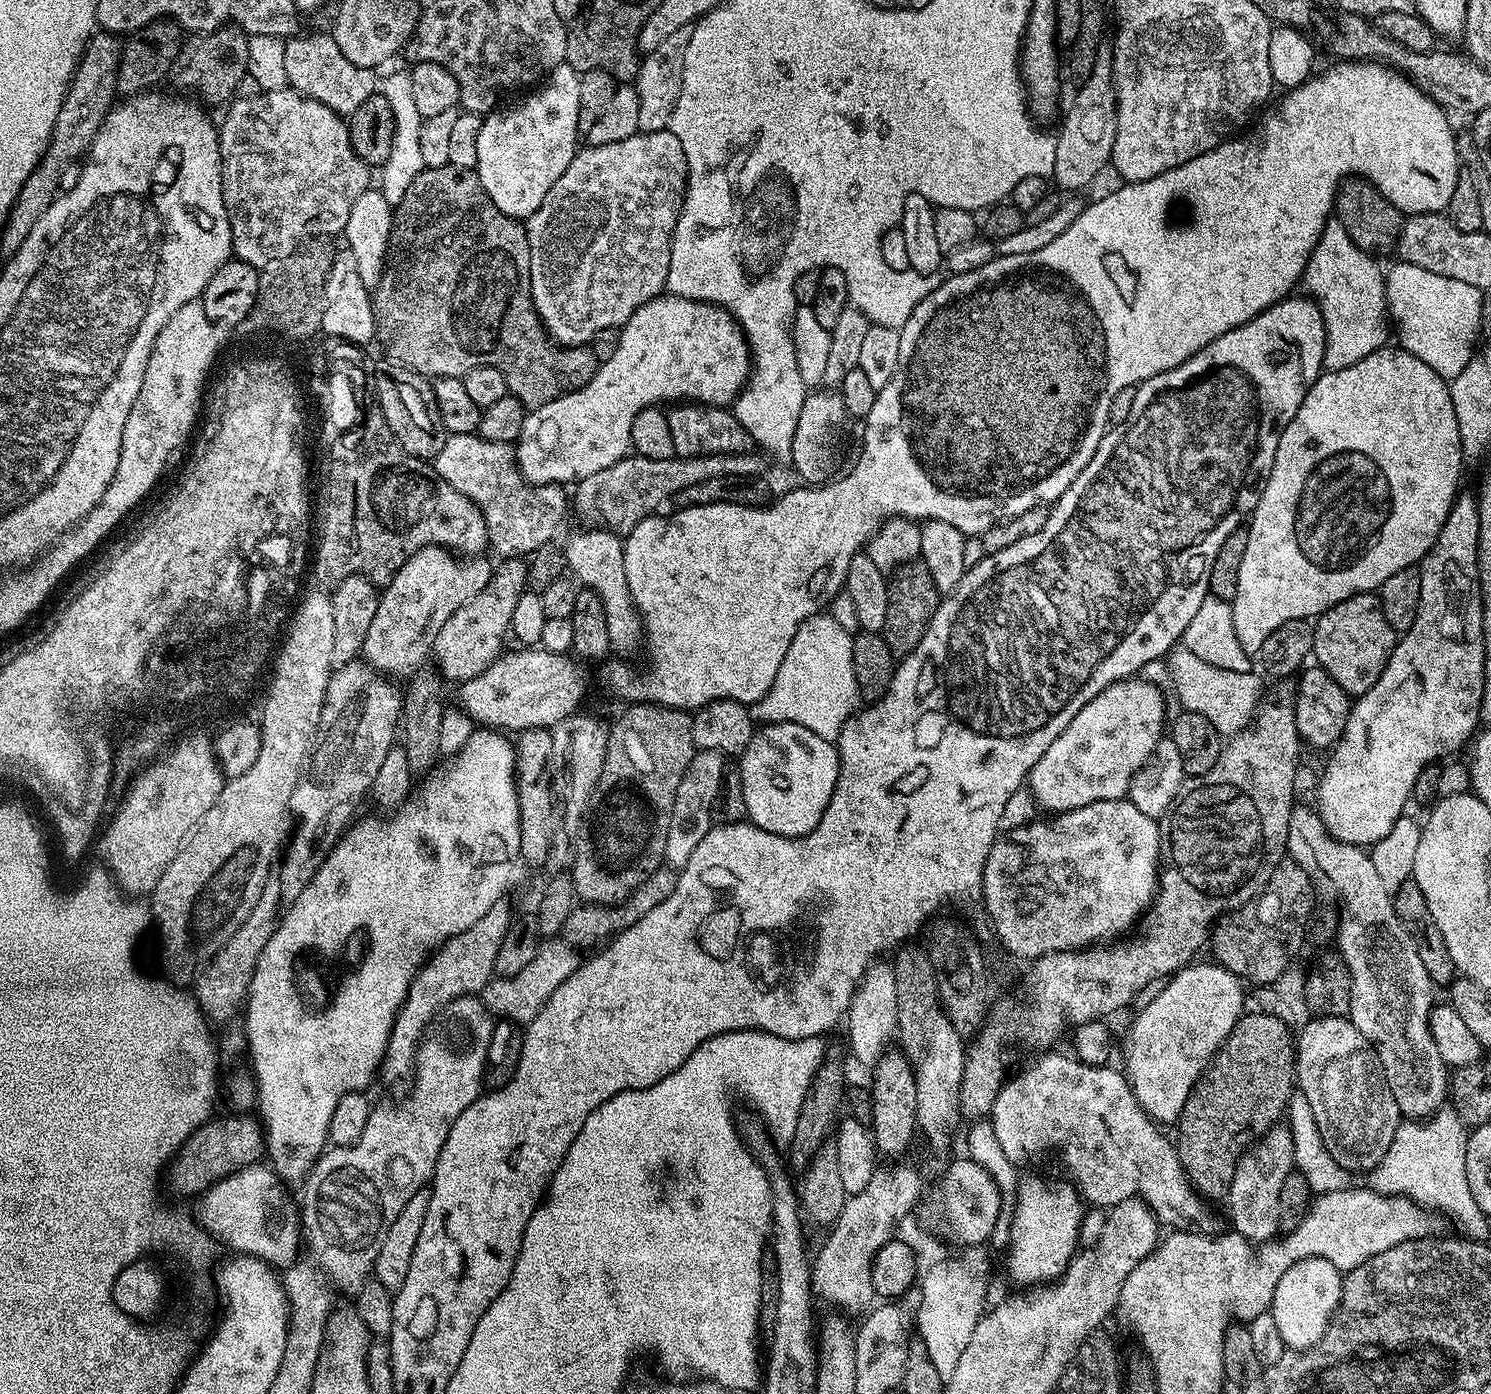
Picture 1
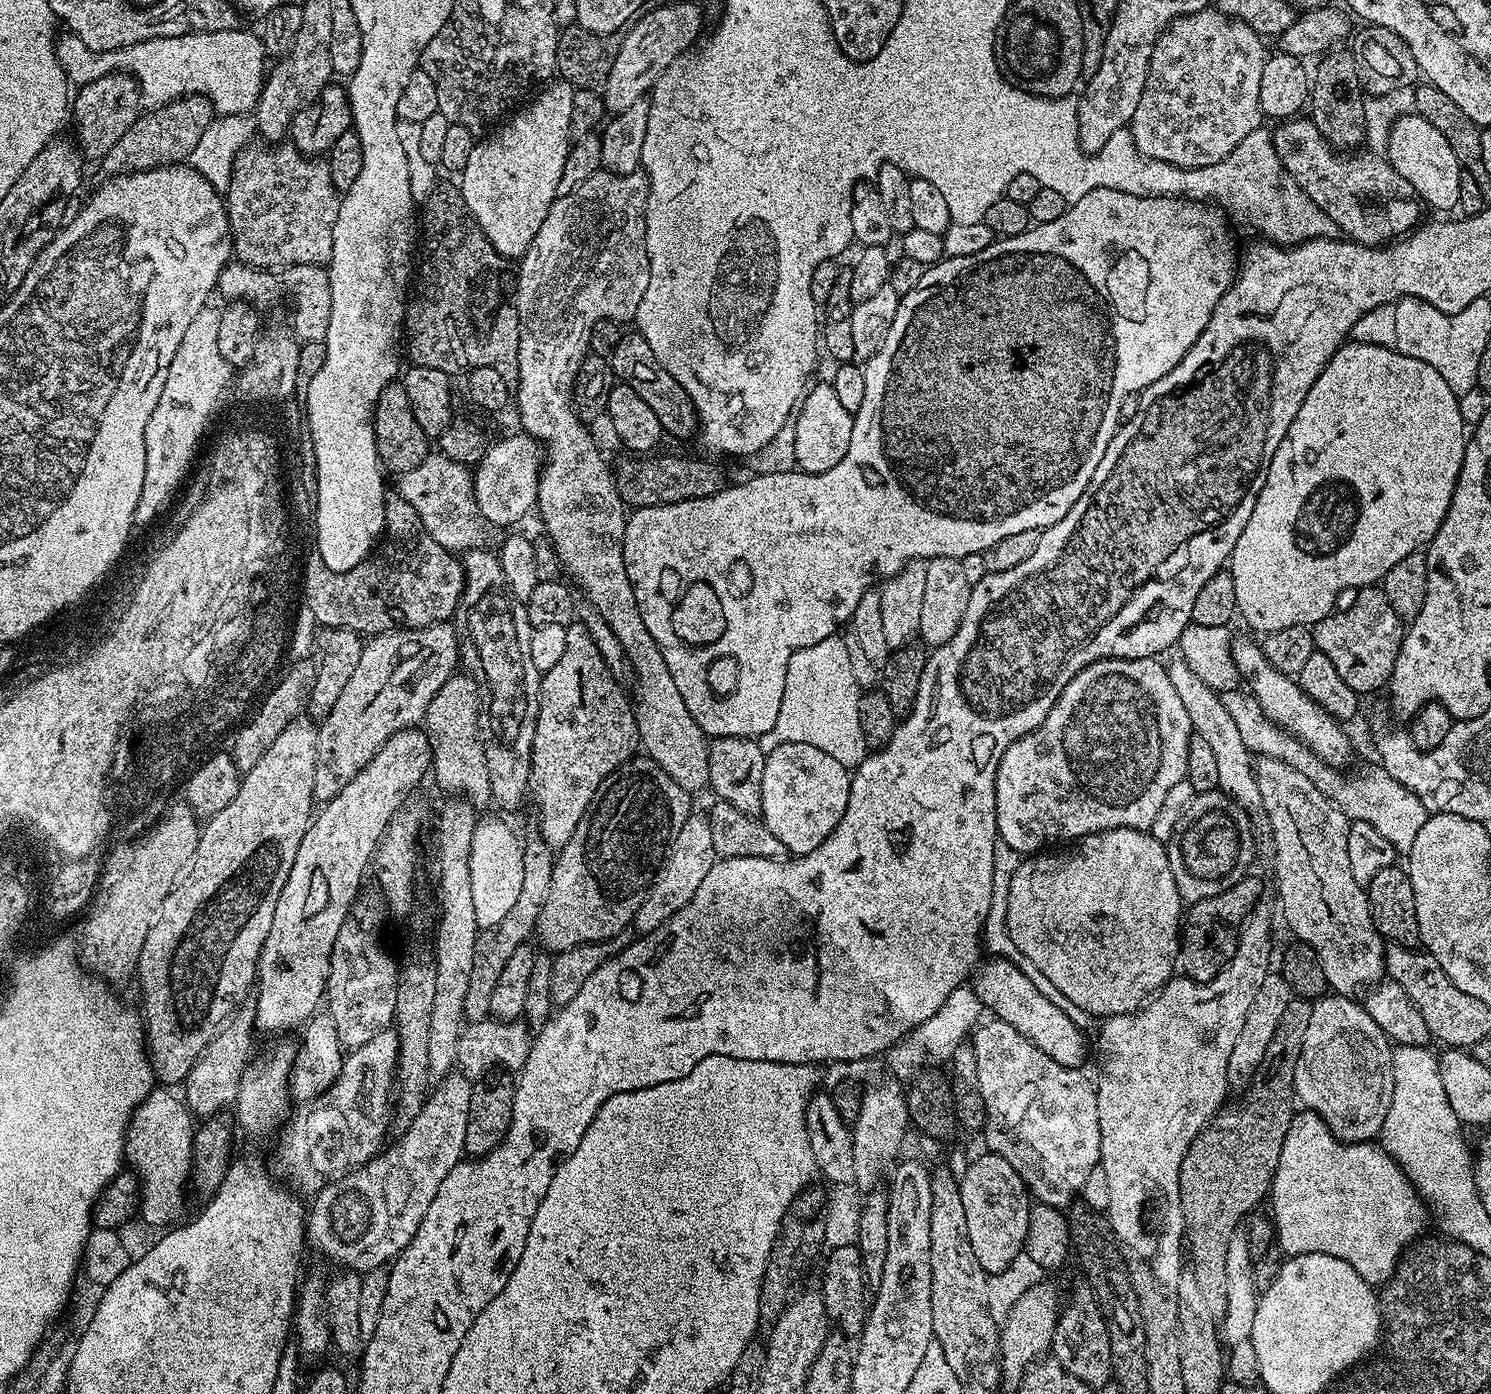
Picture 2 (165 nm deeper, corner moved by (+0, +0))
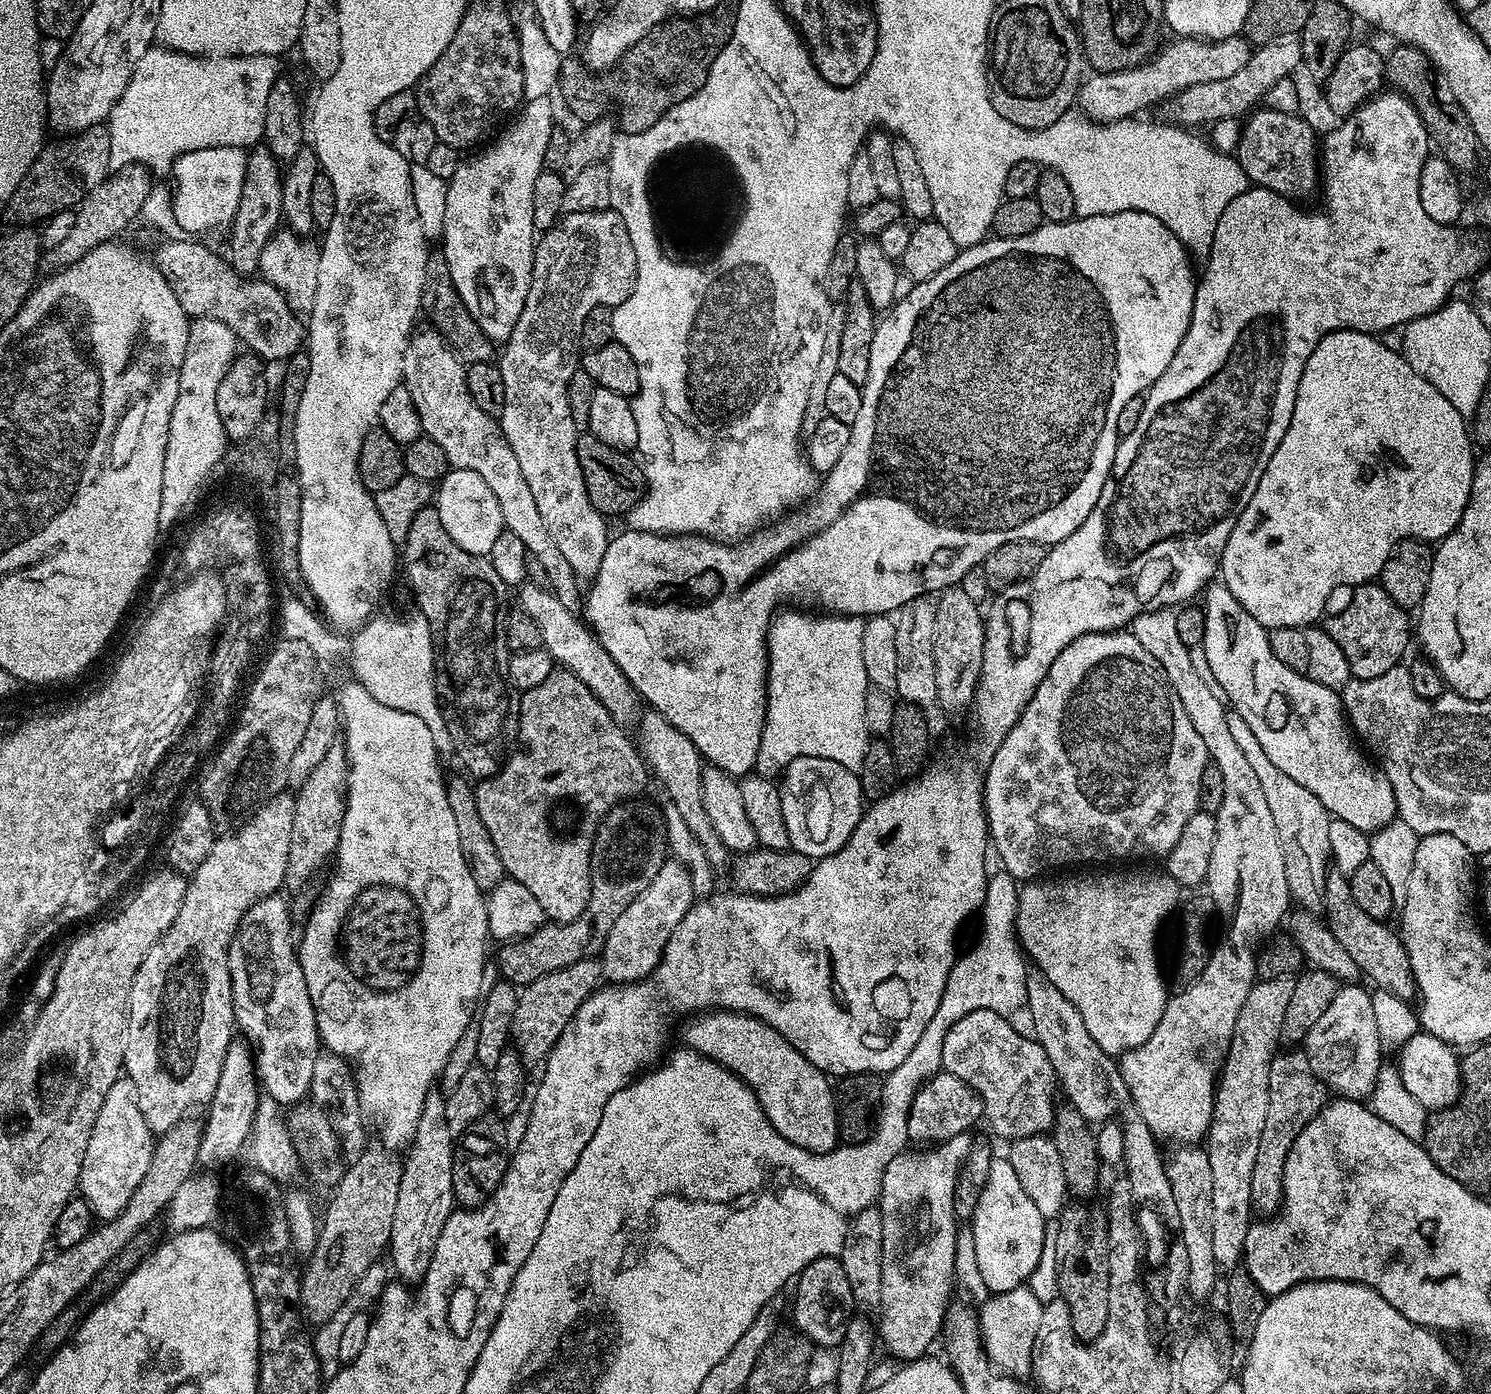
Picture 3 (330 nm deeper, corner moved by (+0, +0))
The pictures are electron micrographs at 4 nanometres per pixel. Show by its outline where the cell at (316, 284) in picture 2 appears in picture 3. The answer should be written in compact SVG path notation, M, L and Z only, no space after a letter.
M192 238L171 240L154 255L154 263L174 290L174 298L189 318L205 316L226 322L234 330L237 341L249 353L265 362L283 362L301 351L306 340L306 328L301 317L292 311L274 285L263 278L245 278L232 269L223 255L211 252L204 242Z

